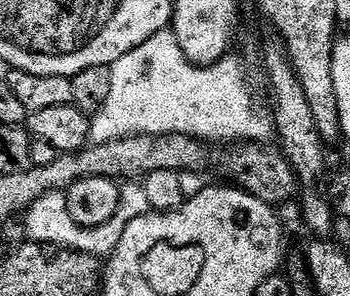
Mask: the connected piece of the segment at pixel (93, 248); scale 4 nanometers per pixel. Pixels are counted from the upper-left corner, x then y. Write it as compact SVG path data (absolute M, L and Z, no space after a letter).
M123 183L120 192L122 204L118 207L116 216L112 216L112 219L105 224L89 227L76 224L68 212L67 198L63 191L46 193L29 207L23 217L25 239L42 245L59 246L96 259L109 257L118 247L124 229L130 226L132 220L138 218L142 210L149 207L147 192L141 183Z

